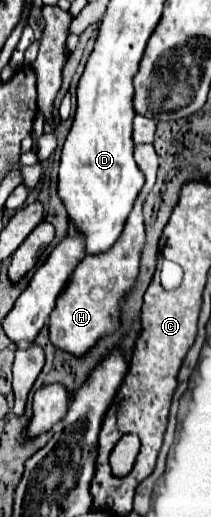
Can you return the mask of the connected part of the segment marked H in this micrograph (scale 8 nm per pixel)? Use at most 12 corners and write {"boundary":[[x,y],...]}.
{"boundary":[[153,144],[135,146],[147,182],[119,240],[87,254],[49,318],[55,348],[83,356],[117,328],[145,242]]}

